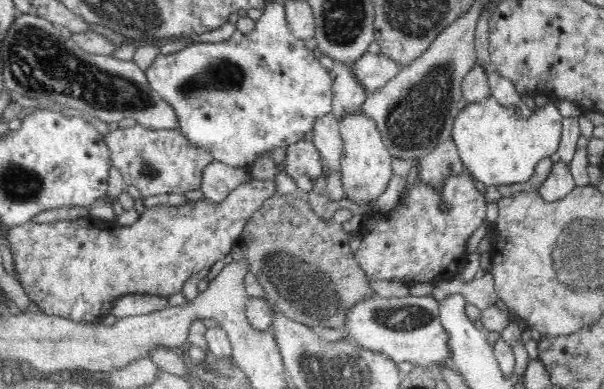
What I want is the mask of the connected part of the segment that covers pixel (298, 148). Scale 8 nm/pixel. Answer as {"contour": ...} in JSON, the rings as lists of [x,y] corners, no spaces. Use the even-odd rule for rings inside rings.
{"contour":[[[301,141],[291,144],[285,150],[285,160],[282,169],[293,178],[299,193],[304,195],[315,190],[315,181],[322,175],[323,159],[321,153],[315,149],[310,141]]]}

